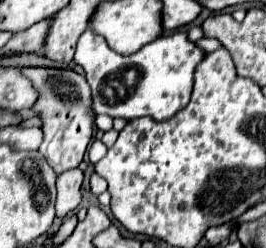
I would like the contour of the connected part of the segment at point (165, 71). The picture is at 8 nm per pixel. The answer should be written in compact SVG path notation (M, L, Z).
M85 31L79 37L75 51L75 63L85 69L85 77L91 85L95 113L123 117L127 121L145 115L155 121L167 121L181 111L191 99L195 69L203 59L205 51L183 31L165 33L131 55L113 51L101 35Z

